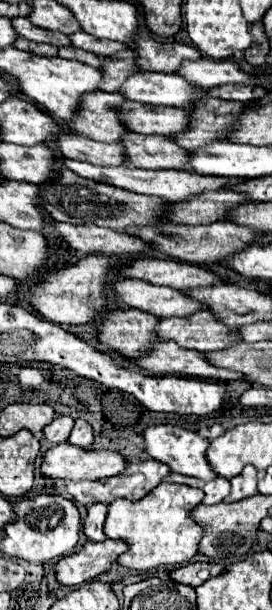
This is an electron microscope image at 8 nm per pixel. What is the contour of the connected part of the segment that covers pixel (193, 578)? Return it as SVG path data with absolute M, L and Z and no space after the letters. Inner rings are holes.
M203 561L203 563L187 563L187 565L177 567L171 573L171 579L177 581L177 583L185 583L185 585L199 587L207 579L219 575L223 569L225 567L221 563L207 563L207 561Z

